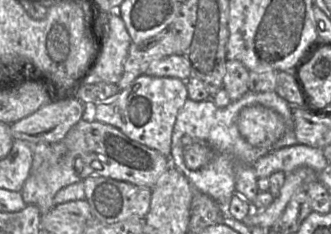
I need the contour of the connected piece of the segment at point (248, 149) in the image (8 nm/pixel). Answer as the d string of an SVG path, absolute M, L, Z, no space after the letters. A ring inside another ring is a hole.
M248 91L243 97L236 101L231 101L224 108L217 107L212 99L206 101L193 101L187 99L181 110L179 111L176 122L174 124L172 140L170 164L180 170L192 183L192 185L201 193L212 197L225 209L225 218L230 216L228 208L235 189L235 164L253 165L259 158L269 152L295 145L295 138L291 130L291 119L293 107L275 91L271 92L251 92ZM262 105L279 113L287 124L284 135L275 142L271 147L255 147L249 144L240 134L237 121L240 111L248 106ZM183 135L208 142L217 150L216 157L206 166L199 170L191 170L184 159L184 145L182 143Z

